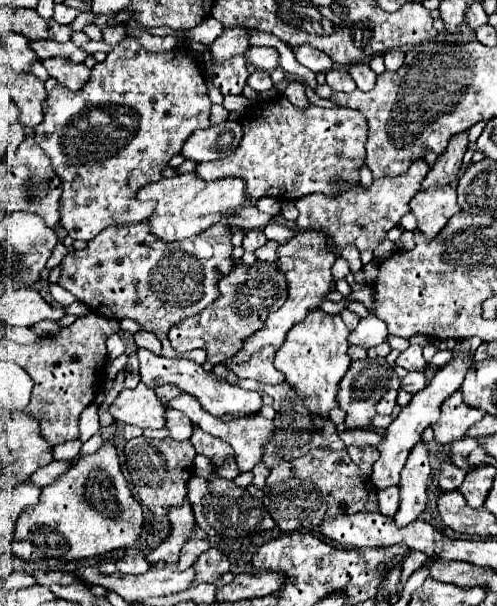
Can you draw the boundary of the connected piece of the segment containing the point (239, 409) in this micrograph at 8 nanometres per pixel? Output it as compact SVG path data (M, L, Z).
M139 349L137 355L139 355L139 361L141 361L141 369L139 369L141 381L145 385L155 389L155 387L161 387L165 383L171 383L171 385L179 387L183 393L193 395L207 413L211 413L213 417L217 417L221 421L229 421L229 413L233 413L233 419L253 417L263 407L261 395L257 391L245 391L245 389L241 389L237 385L231 385L227 381L217 381L217 377L213 377L213 373L207 373L201 365L197 365L189 359L167 359L167 357L153 355L147 349Z

